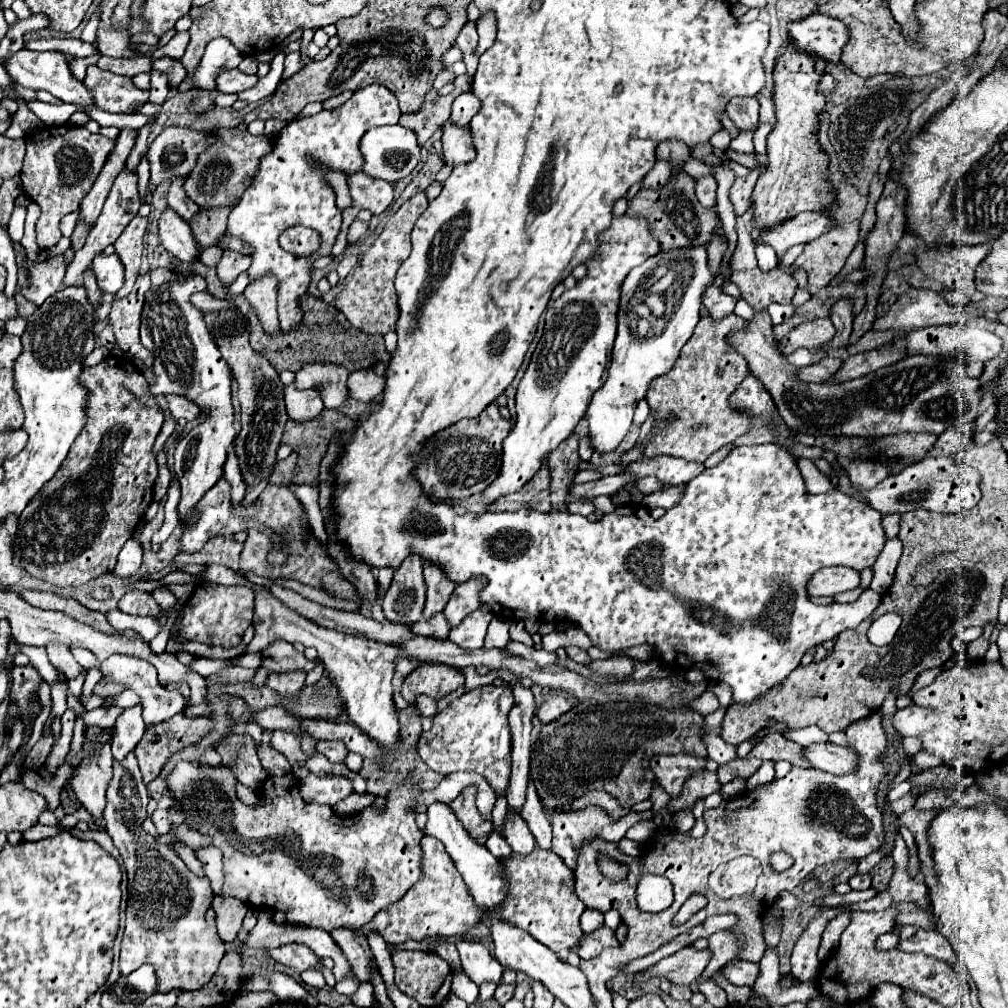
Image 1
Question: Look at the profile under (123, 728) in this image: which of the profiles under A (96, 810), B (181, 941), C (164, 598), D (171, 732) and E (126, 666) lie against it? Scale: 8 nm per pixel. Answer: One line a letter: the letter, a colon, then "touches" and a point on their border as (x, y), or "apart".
A: touches (111, 749)
B: touches (124, 757)
C: apart
D: touches (140, 739)
E: touches (142, 715)

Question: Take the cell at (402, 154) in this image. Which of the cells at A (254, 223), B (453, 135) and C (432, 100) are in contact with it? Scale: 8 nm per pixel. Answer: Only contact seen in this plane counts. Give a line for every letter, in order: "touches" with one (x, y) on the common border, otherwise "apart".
A: touches (365, 134)
B: apart
C: touches (412, 130)

